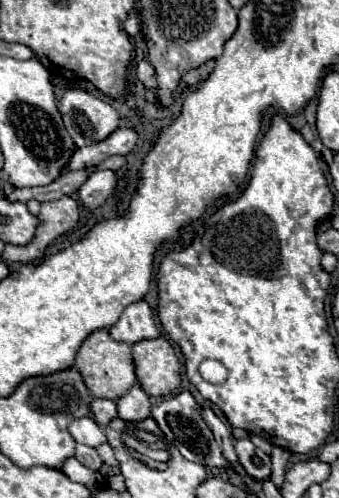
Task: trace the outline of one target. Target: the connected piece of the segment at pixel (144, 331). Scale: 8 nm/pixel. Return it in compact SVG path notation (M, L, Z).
M145 300L129 304L119 316L119 320L109 328L109 332L115 340L127 342L127 344L135 344L139 340L161 336L153 320L153 310Z

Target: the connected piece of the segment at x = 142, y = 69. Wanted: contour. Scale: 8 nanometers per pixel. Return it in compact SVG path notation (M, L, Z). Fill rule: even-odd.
M141 60L137 64L137 78L147 86L147 88L157 88L157 78L155 78L155 70L147 60Z

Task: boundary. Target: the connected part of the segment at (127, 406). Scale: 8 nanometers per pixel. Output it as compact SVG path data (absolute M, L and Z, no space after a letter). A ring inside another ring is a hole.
M135 384L125 396L117 400L117 410L119 410L119 418L139 422L151 414L151 400L145 394L145 390L139 384Z

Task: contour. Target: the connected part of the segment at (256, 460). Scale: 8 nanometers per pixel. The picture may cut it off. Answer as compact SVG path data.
M249 438L237 440L235 442L235 450L237 450L241 466L245 468L245 472L253 480L261 482L261 480L269 478L269 474L271 474L271 458L263 450L253 446L253 442Z

